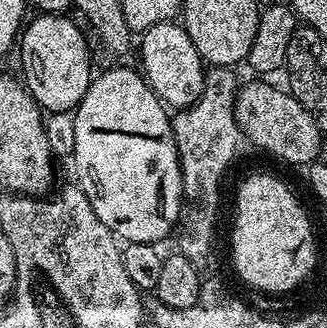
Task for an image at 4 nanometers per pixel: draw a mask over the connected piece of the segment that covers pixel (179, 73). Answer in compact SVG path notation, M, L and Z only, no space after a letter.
M172 20L161 24L153 24L153 28L142 31L140 38L143 39L140 42L138 39L137 42L140 62L138 65L141 67L143 77L151 85L152 92L159 97L164 106L174 108L176 111L185 110L188 106L193 105L201 96L205 63L203 57L197 52L197 48L193 48L193 40L189 40L189 32L185 32L185 28L178 21Z

